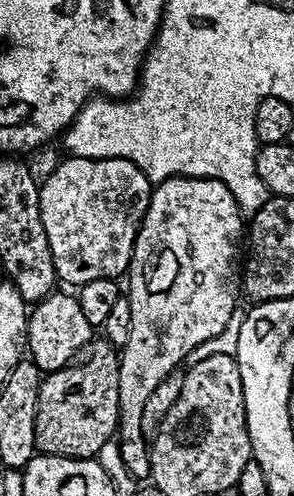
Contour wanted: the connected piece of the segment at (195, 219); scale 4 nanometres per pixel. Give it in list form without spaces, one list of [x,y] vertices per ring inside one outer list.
[[[167,177],[152,188],[149,207],[145,211],[143,221],[140,223],[139,230],[135,236],[135,246],[131,252],[131,264],[125,274],[125,280],[127,280],[127,285],[125,281],[125,296],[129,307],[133,311],[133,327],[129,331],[129,339],[121,347],[121,356],[119,358],[119,427],[117,437],[121,459],[125,459],[125,467],[131,472],[132,477],[136,479],[142,479],[142,477],[147,479],[151,476],[149,441],[141,431],[141,411],[145,411],[145,402],[149,400],[149,395],[153,395],[153,391],[157,388],[157,383],[161,383],[161,379],[165,379],[165,375],[176,372],[180,368],[179,364],[182,366],[186,362],[187,356],[198,345],[213,339],[217,335],[221,335],[221,331],[225,331],[225,327],[231,323],[231,316],[237,312],[235,297],[231,294],[227,281],[233,280],[234,277],[236,280],[235,248],[238,247],[239,240],[242,237],[244,240],[245,221],[239,212],[237,199],[233,199],[233,195],[229,191],[229,187],[225,187],[225,183],[221,183],[217,179],[209,179],[208,177]]]

